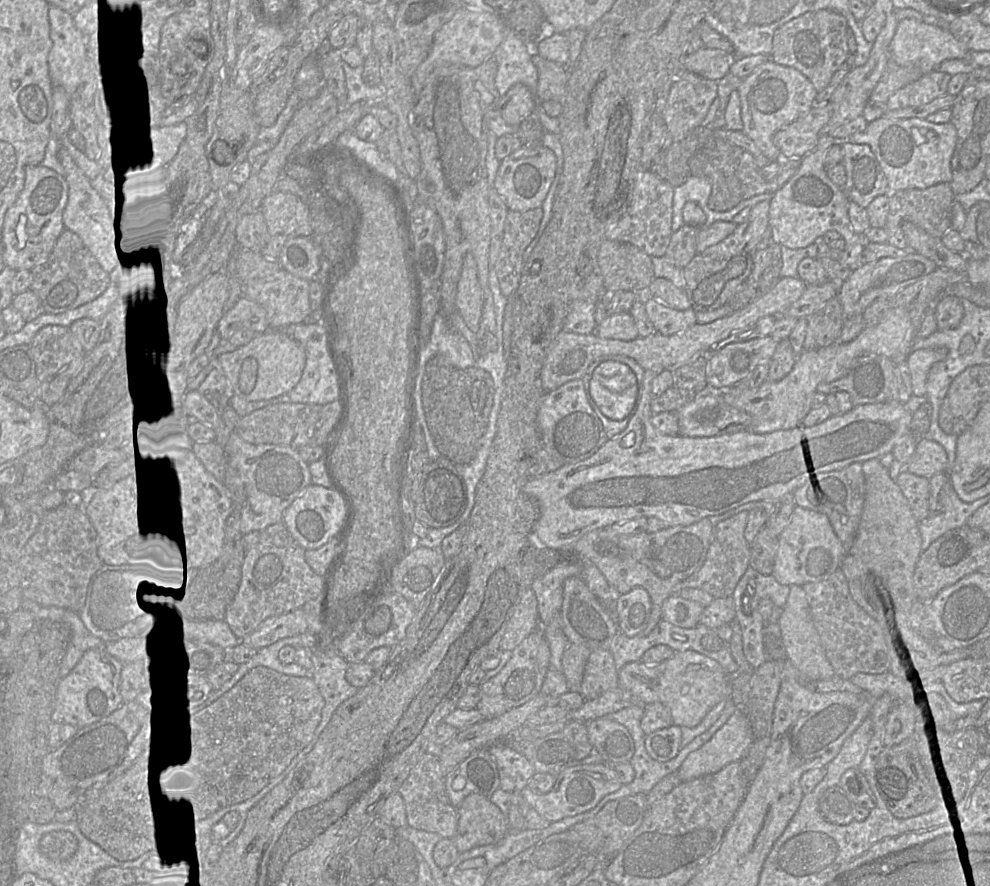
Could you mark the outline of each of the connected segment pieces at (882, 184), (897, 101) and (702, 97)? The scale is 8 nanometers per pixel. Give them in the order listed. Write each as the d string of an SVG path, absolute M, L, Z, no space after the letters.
M841 142L842 165L846 171L846 184L842 188L847 197L862 208L880 195L891 197L887 178L871 147L867 144Z
M941 71L925 74L917 81L896 91L885 104L885 110L897 110L929 103L947 93L950 79L951 75Z
M689 71L680 74L673 83L662 116L674 141L702 126L708 110L718 96L717 81Z

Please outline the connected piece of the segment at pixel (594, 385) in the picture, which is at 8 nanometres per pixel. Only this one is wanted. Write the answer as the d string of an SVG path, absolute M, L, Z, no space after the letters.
M616 361L603 362L590 382L590 396L600 410L612 420L632 416L639 392L634 372Z

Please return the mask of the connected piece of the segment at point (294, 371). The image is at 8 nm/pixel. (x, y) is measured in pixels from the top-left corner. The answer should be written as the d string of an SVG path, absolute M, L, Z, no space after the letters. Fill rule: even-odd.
M283 330L257 334L248 344L216 358L234 395L246 401L269 400L288 394L300 381L306 363L304 348Z

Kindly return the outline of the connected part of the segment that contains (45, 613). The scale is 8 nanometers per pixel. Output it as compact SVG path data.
M23 598L21 608L32 612L39 619L65 621L71 625L72 639L61 666L61 678L65 678L73 670L86 651L95 648L104 649L105 642L85 627L79 612L56 606L44 607L25 598Z

